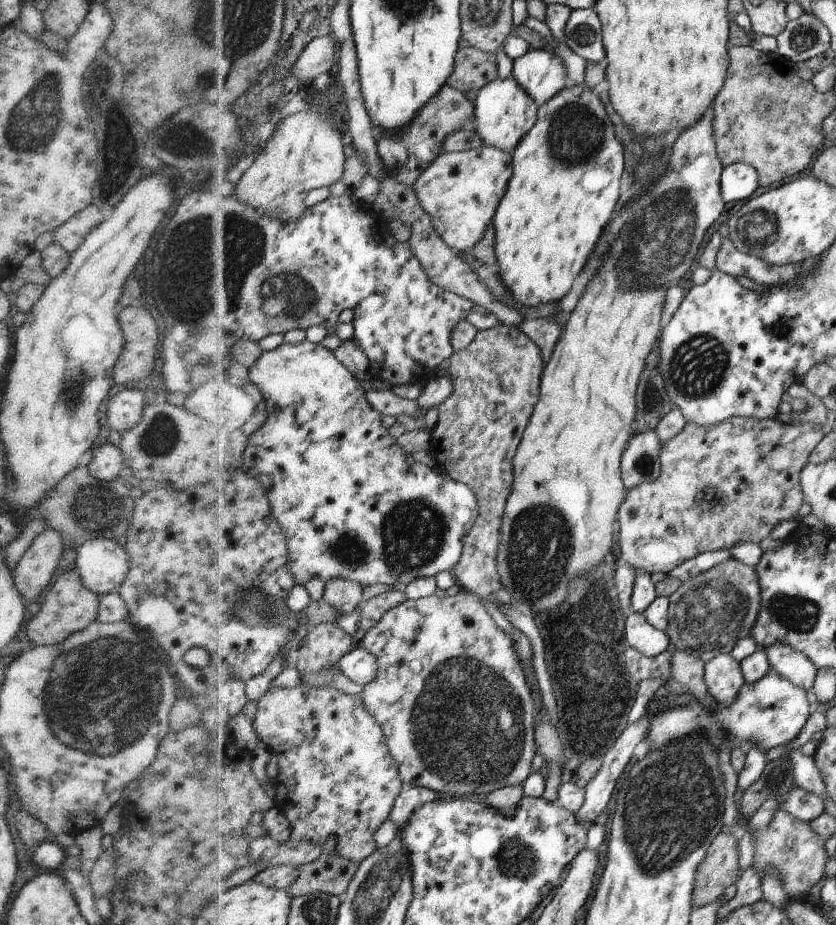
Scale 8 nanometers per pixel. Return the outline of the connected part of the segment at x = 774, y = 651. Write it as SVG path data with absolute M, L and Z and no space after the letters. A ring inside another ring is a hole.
M782 643L773 644L765 651L768 653L770 666L780 675L806 691L814 688L819 668L809 657Z

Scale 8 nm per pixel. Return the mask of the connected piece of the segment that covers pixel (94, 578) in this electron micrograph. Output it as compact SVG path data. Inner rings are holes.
M90 539L78 547L76 570L86 588L103 596L124 582L129 554L116 539Z

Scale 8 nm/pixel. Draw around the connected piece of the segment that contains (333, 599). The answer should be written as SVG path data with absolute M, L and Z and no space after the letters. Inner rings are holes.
M342 577L332 579L327 583L324 600L338 607L342 614L354 612L358 604L365 604L363 584Z

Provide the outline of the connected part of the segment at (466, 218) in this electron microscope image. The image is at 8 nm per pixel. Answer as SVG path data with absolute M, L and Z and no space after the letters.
M484 144L468 151L444 152L417 180L414 187L422 206L426 212L431 213L437 231L454 250L460 253L471 250L484 236L488 224L493 222L498 203L502 200L513 173L511 153Z

